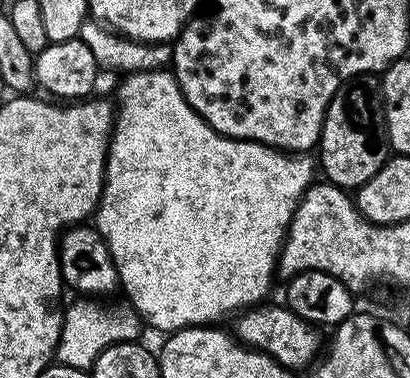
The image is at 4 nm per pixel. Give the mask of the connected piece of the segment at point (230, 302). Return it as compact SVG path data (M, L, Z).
M153 68L145 72L129 72L120 80L123 81L119 84L115 127L112 128L111 140L107 143L103 193L99 206L95 209L93 224L99 229L101 238L105 238L109 254L113 254L121 292L127 295L126 303L139 313L144 325L152 324L157 331L163 332L162 334L180 332L183 328L207 326L212 322L219 322L222 316L230 317L244 308L264 303L270 297L267 295L271 292L271 275L276 275L283 239L287 237L300 200L316 179L316 161L307 154L280 152L277 148L270 148L252 140L235 140L232 136L222 136L195 113L193 106L189 106L185 94L181 94L181 86L175 80L174 71Z

